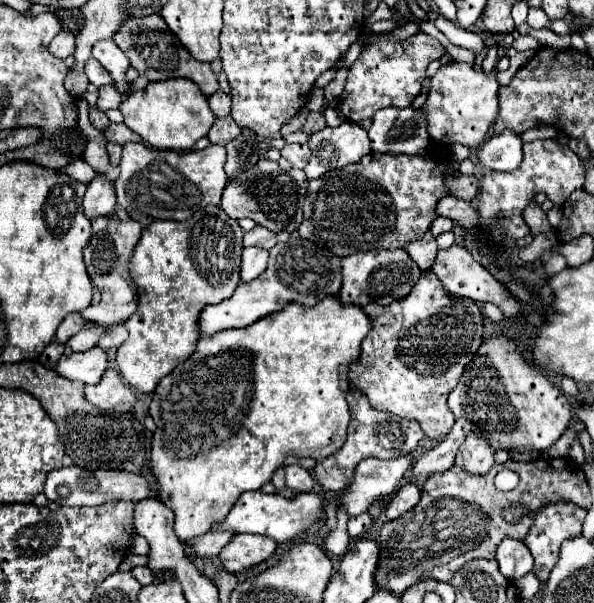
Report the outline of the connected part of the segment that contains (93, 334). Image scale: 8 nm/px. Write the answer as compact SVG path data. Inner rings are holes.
M82 331L80 335L74 335L68 343L66 343L66 353L64 355L72 355L78 351L88 351L96 345L96 337L100 337L100 331Z

